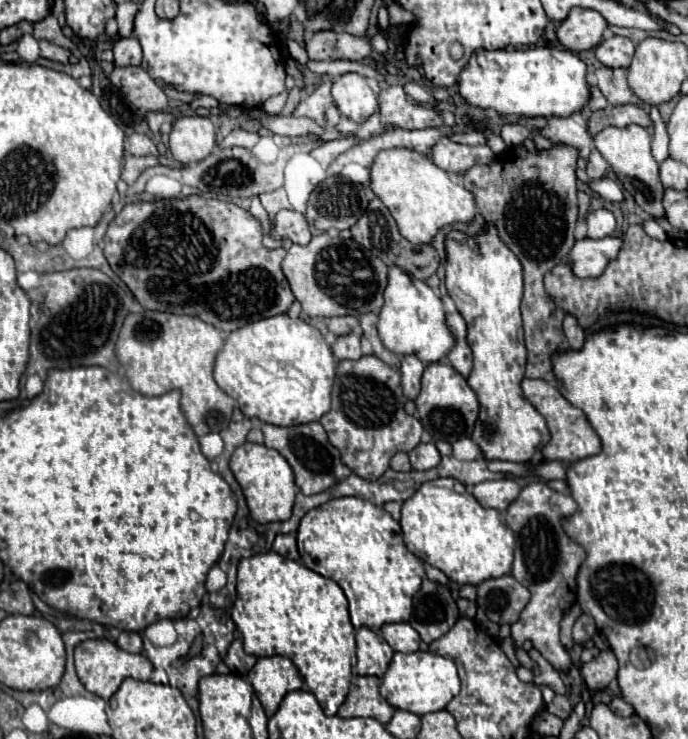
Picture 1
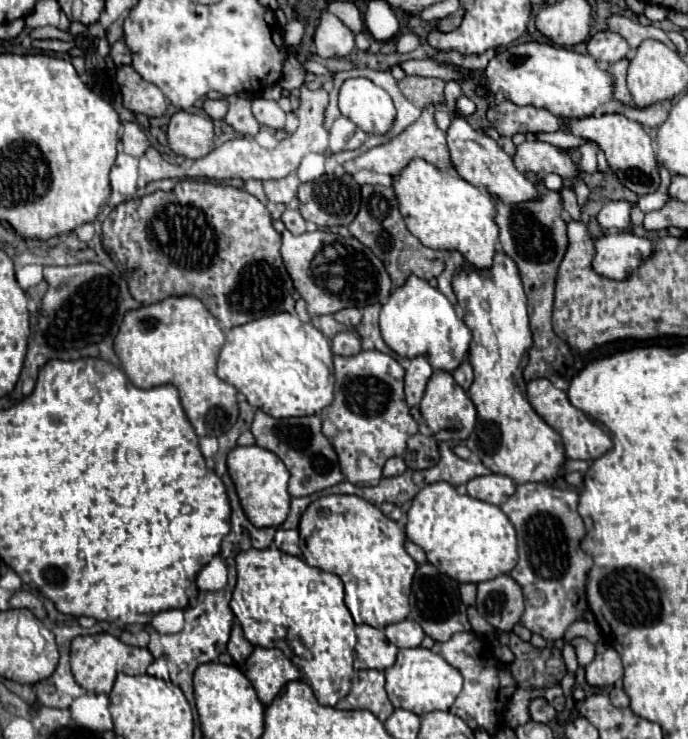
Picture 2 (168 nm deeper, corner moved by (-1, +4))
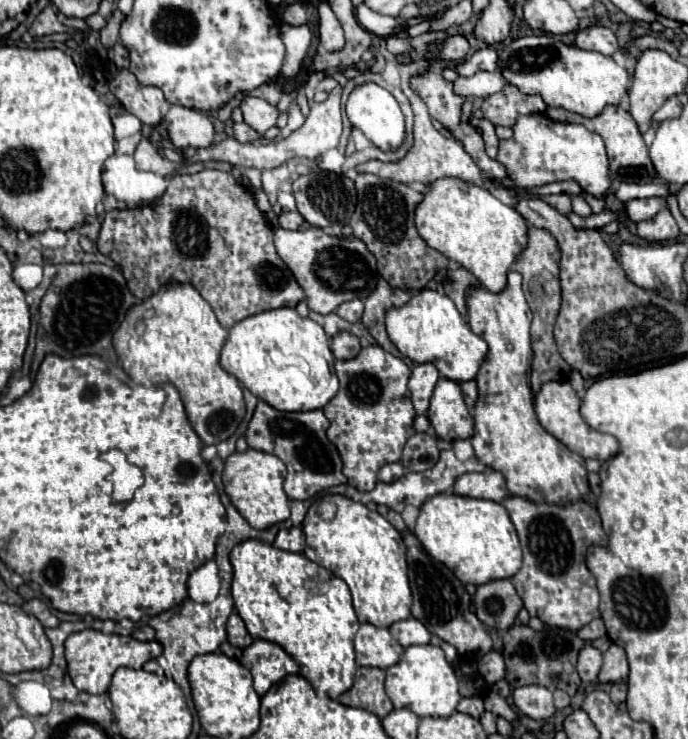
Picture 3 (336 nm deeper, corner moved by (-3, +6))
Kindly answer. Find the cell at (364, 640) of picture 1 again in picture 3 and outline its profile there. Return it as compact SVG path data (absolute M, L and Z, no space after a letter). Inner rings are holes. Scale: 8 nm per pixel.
M370 623L360 625L354 647L358 667L386 669L398 663L404 653L404 647L390 635L386 627L374 627Z

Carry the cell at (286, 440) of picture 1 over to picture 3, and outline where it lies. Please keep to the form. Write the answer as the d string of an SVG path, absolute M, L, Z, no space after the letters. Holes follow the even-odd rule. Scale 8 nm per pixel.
M258 401L244 437L250 449L274 453L286 463L288 475L284 479L284 491L288 499L306 501L324 489L346 483L346 477L342 475L342 459L338 455L338 449L326 437L328 425L330 421L324 417L320 409L306 413L284 413L270 407L266 401Z

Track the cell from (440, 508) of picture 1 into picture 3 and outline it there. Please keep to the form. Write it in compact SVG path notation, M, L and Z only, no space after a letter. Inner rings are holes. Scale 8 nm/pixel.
M434 495L420 507L414 535L424 549L442 561L466 585L510 579L522 567L522 551L516 529L502 503L460 495Z

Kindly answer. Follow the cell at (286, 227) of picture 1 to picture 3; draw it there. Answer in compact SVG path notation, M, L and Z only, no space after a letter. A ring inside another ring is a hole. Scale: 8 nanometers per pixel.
M288 211L288 213L280 215L280 227L282 229L298 229L302 221L304 221L304 217L298 211Z

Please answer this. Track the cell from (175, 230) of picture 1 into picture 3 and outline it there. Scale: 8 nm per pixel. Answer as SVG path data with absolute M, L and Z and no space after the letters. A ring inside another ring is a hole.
M204 169L194 175L172 175L168 189L150 205L136 209L108 211L100 237L98 251L110 257L126 277L128 289L138 299L148 299L166 283L190 283L212 305L220 325L230 329L234 323L278 307L296 307L304 299L304 291L296 283L292 271L278 257L272 229L258 211L252 191L240 185L232 173Z

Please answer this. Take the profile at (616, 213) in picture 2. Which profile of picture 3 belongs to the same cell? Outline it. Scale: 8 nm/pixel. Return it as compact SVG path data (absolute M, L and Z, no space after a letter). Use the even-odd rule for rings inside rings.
M650 197L650 199L634 199L626 205L628 217L638 223L658 215L662 209L668 209L668 201L664 197Z

